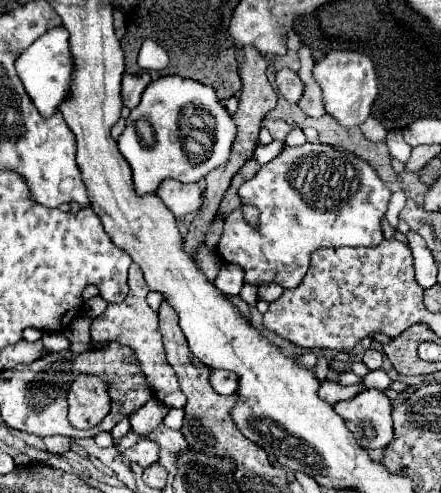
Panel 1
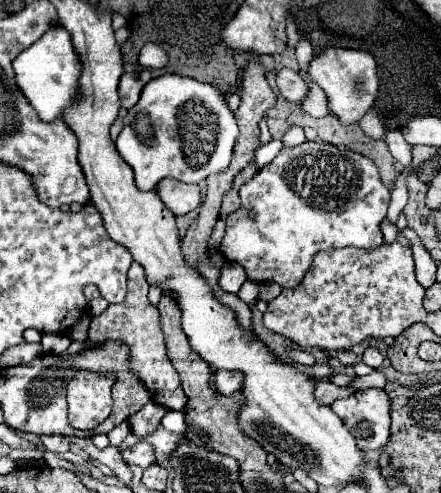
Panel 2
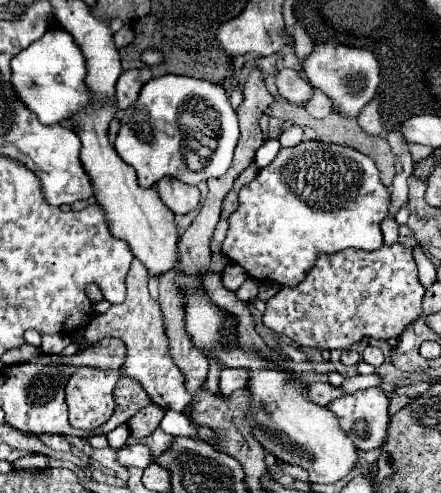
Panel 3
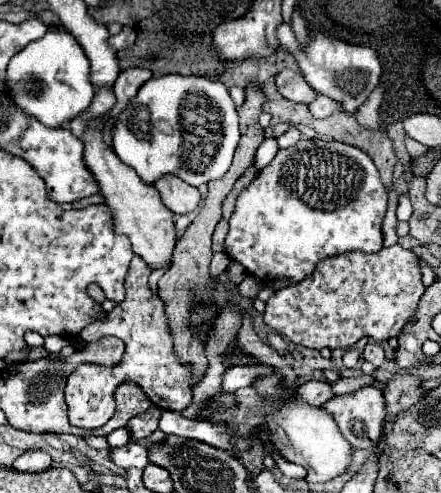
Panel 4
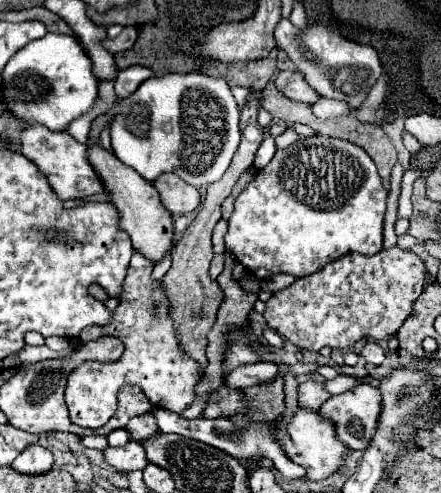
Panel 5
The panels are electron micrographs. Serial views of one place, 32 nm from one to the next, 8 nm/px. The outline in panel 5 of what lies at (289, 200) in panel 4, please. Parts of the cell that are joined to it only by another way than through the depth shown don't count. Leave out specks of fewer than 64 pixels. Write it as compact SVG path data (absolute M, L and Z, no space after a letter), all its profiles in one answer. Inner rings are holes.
M314 134L300 138L284 150L278 150L270 164L258 170L256 178L236 198L234 212L228 220L228 232L224 236L226 248L238 258L244 268L258 278L266 270L270 274L286 272L296 278L308 276L324 268L324 264L338 260L346 254L358 252L372 256L382 250L382 230L386 214L386 190L376 172L374 160L364 148L352 142Z

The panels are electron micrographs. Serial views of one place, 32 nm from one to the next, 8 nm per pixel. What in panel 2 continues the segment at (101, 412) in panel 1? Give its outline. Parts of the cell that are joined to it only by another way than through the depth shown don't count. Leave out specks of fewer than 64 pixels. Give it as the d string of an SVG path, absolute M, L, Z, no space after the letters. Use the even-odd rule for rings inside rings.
M78 370L74 378L68 384L68 418L70 424L78 430L92 430L98 424L102 424L108 414L112 412L112 386L116 382L116 374L104 374L104 372L90 372L90 370Z

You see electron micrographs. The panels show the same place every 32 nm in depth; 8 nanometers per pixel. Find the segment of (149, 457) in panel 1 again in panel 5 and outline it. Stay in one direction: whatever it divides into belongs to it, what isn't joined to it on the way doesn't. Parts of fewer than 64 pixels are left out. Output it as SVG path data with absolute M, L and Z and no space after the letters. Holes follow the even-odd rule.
M130 440L126 442L126 446L120 446L120 448L114 448L114 446L108 446L104 452L104 460L116 468L118 472L132 472L132 470L142 470L146 468L148 460L146 460L146 452L144 448Z

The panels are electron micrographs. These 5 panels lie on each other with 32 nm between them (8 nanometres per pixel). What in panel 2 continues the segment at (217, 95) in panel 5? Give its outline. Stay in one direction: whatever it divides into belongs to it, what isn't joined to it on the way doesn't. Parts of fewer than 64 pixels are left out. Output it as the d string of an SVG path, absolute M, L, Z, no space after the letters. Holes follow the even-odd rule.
M164 74L150 80L140 100L124 116L124 152L122 158L134 168L140 190L154 190L162 178L198 184L212 174L220 174L230 166L232 150L238 138L236 116L226 96L212 84L192 78ZM188 104L188 140L184 136L184 108Z

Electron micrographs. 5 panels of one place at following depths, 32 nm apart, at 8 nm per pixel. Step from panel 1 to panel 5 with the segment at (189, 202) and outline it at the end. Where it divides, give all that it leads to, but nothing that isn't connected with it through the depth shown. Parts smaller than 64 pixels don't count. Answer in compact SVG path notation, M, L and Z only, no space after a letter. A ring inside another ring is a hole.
M172 172L158 176L152 184L160 194L160 202L172 216L194 212L200 204L200 192L190 184L184 184L184 180Z

